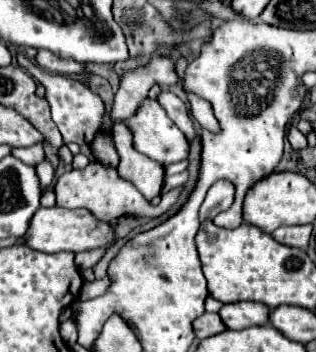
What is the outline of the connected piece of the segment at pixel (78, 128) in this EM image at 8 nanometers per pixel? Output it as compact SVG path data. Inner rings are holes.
M21 53L18 54L17 61L21 67L27 68L31 72L31 76L35 76L45 86L45 100L51 106L51 116L53 116L53 122L57 124L57 128L63 136L63 142L65 144L77 142L79 146L91 144L93 138L103 130L103 120L105 120L103 100L95 92L91 92L85 84L81 84L77 80L71 80L71 78L65 78L65 76L53 76L53 74L43 72L37 64L33 64L29 58Z

